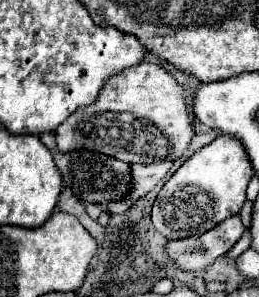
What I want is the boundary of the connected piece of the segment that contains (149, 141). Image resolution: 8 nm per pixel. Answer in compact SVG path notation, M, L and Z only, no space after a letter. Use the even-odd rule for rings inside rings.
M141 62L111 76L99 90L95 102L77 108L77 112L73 112L69 120L63 120L53 134L63 154L91 150L123 162L153 164L165 158L181 158L195 132L189 122L183 88L161 66Z

